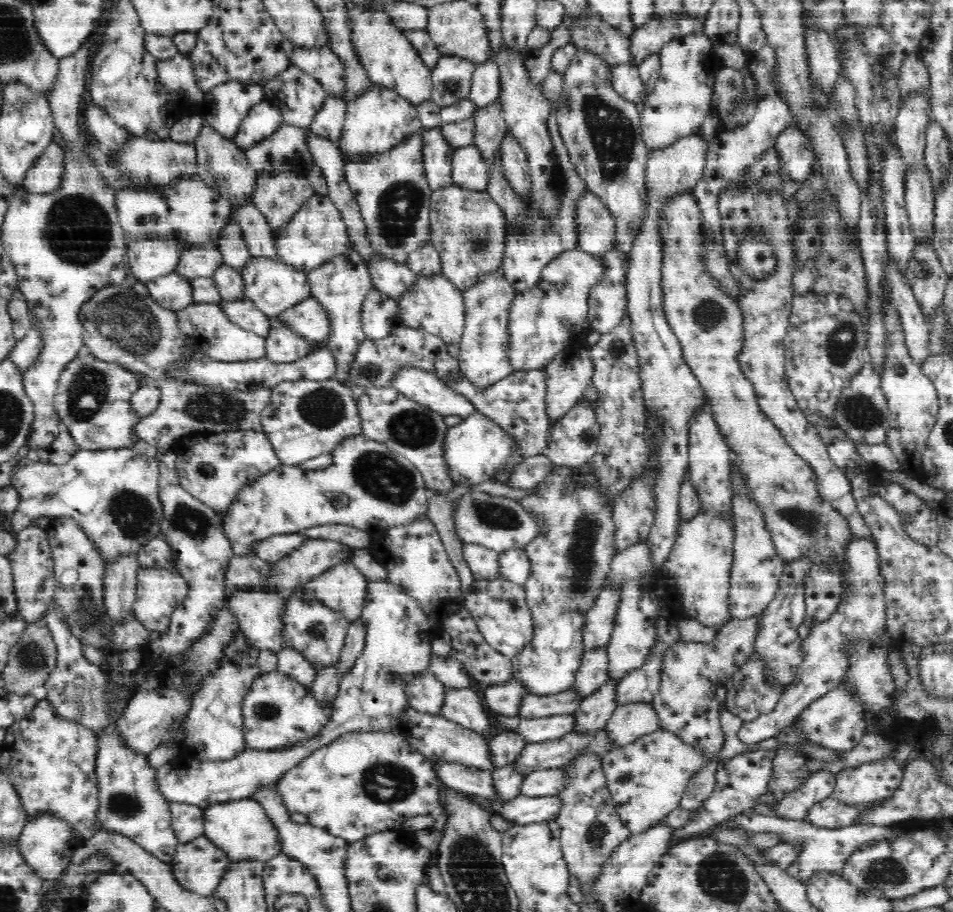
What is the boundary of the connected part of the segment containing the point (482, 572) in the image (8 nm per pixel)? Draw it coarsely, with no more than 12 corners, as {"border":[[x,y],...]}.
{"border":[[481,545],[463,546],[476,580],[500,577],[501,554]]}

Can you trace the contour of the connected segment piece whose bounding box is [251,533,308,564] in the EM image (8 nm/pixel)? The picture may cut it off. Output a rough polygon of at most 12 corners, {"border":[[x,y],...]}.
{"border":[[278,534],[255,543],[251,555],[268,563],[286,558],[308,537]]}

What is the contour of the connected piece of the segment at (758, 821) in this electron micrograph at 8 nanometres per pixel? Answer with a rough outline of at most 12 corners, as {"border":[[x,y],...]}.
{"border":[[742,813],[731,830],[775,832],[797,844],[785,871],[806,884],[841,874],[856,848],[892,840],[887,826],[822,828],[805,820]]}

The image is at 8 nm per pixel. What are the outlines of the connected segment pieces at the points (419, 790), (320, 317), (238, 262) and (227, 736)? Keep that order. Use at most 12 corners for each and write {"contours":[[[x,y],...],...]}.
{"contours":[[[400,728],[350,731],[282,774],[290,814],[351,842],[440,808]],[[311,296],[277,314],[314,347],[330,336],[330,317]],[[233,212],[219,251],[239,271],[252,258]],[[243,633],[191,700],[185,742],[198,760],[248,748],[242,704],[262,675]]]}

